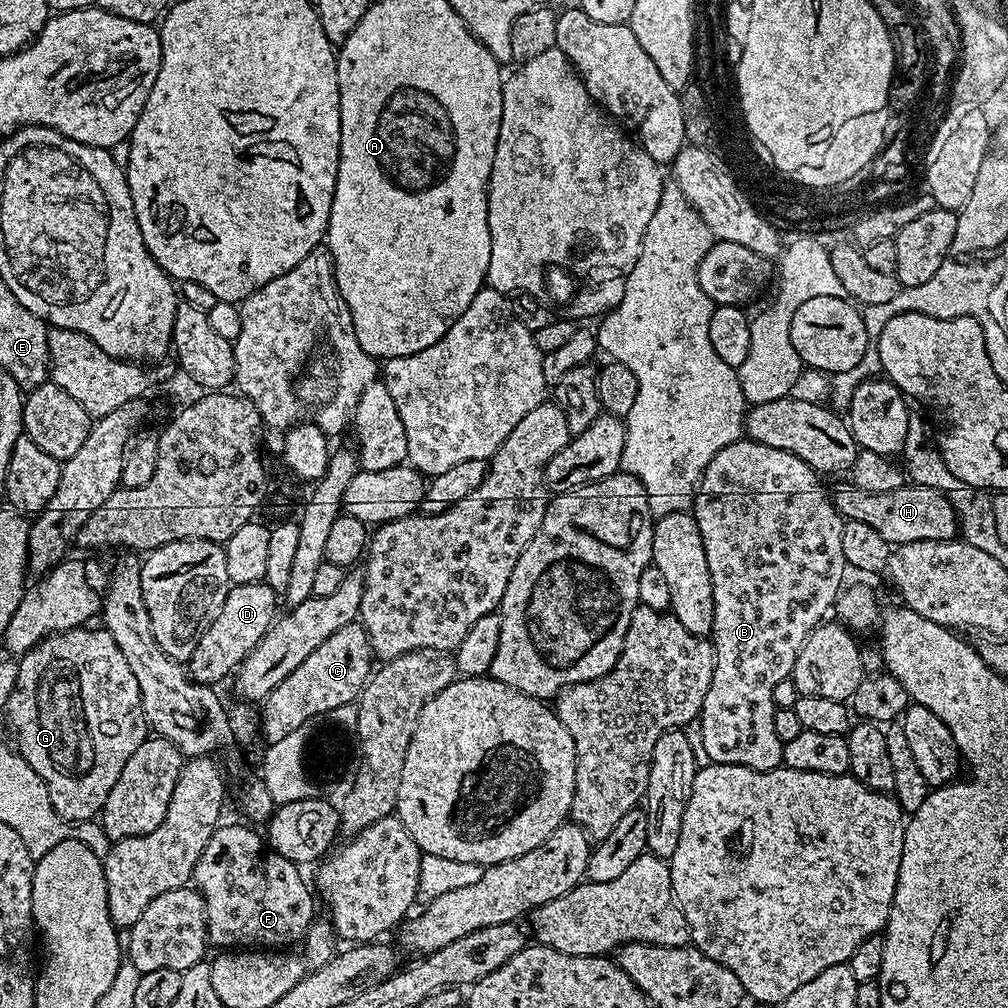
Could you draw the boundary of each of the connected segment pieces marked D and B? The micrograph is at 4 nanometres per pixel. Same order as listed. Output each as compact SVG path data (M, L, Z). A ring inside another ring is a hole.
M232 584L226 594L226 602L222 602L222 610L218 610L218 618L210 622L210 630L202 634L198 641L198 646L194 646L194 654L187 660L186 667L188 675L196 681L197 684L207 684L209 686L219 685L219 680L224 680L233 675L240 663L262 642L262 638L272 629L274 621L277 619L276 600L278 604L278 593L272 589L269 584Z
M741 438L718 450L714 458L710 458L710 466L700 479L696 488L696 499L690 509L698 522L698 530L702 534L702 546L706 546L706 566L710 566L710 582L714 586L714 626L712 627L712 647L716 650L714 662L714 678L710 678L710 690L706 690L706 698L702 702L702 710L698 723L702 730L702 746L706 750L708 760L713 764L729 764L730 766L746 766L750 770L768 772L772 768L781 767L784 758L784 745L780 743L774 731L774 686L778 682L789 679L792 667L804 645L808 633L816 629L816 625L825 619L827 612L833 611L836 597L845 587L844 572L846 565L842 554L842 530L845 519L840 511L832 505L829 489L824 489L821 473L814 471L802 458L790 454L786 450L774 450L774 446L762 446L762 442Z

